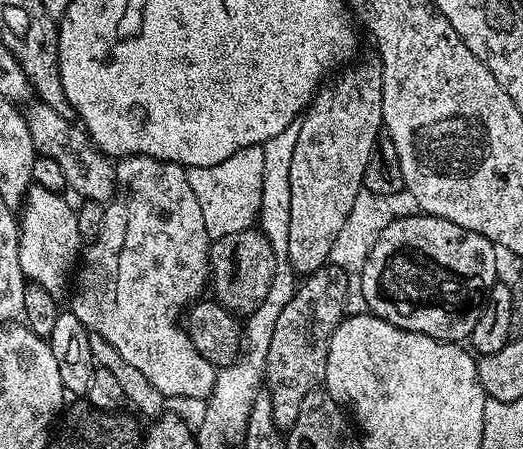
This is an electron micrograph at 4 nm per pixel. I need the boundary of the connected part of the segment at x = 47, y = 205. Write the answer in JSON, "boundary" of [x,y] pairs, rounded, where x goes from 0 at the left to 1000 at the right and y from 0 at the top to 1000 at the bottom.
{"boundary":[[[59,412],[36,488],[38,601],[55,630],[73,633],[86,650],[105,655],[117,653],[115,646],[124,637],[132,615],[136,621],[153,579],[153,555],[161,543],[145,497],[147,470],[122,441],[120,434],[92,425],[80,414]]]}

